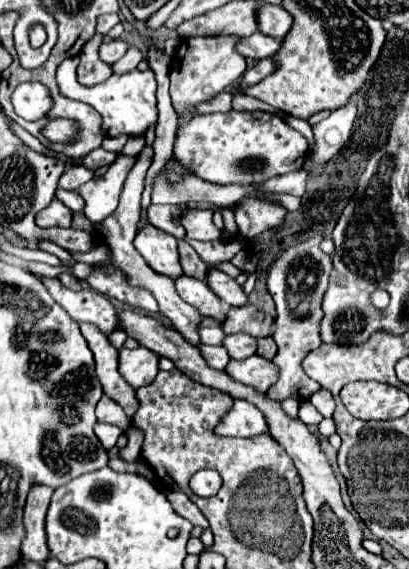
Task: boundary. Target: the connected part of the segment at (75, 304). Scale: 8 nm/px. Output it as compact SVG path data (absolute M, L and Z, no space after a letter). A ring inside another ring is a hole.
M34 274L34 276L46 286L46 290L56 300L56 304L62 306L74 322L96 324L102 330L102 334L106 334L106 336L114 330L120 330L118 310L102 294L98 294L94 290L72 292L72 290L64 288L58 278L38 276L38 274Z

